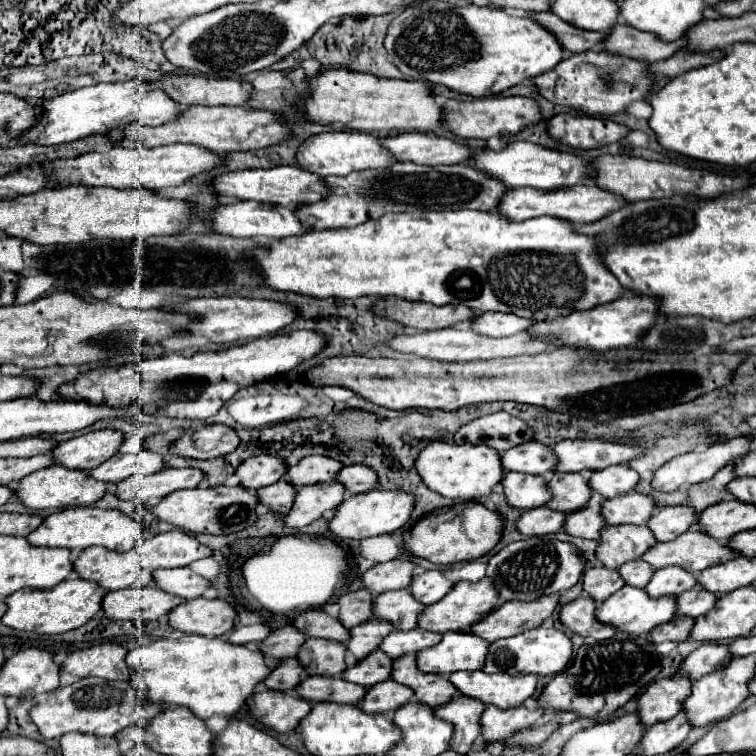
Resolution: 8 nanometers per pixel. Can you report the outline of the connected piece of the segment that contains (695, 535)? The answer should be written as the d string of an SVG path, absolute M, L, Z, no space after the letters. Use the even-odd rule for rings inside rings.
M690 529L674 541L658 543L650 551L646 551L642 559L646 559L654 569L680 565L686 571L694 573L734 559L734 551L730 551L728 543L722 543L704 531Z

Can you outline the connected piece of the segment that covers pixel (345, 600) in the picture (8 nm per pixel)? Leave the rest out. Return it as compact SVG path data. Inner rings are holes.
M360 589L360 591L354 591L354 593L346 593L338 599L338 605L340 605L340 615L338 619L348 627L356 627L364 621L368 621L374 613L372 613L372 607L374 607L374 595L366 589Z

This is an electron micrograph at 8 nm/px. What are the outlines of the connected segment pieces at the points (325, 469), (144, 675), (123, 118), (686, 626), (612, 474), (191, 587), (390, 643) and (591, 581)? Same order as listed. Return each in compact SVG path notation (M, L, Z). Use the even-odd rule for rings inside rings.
M310 455L300 459L296 465L288 467L286 481L292 483L294 487L304 487L304 485L316 485L316 483L328 483L334 481L338 475L338 469L344 465L336 459L324 457L324 455Z
M184 635L180 639L153 638L150 645L140 645L138 640L134 651L126 655L126 663L132 669L132 683L138 689L142 699L162 701L166 705L184 705L190 707L200 719L210 719L214 715L234 717L246 705L250 695L256 693L256 687L270 675L274 667L264 661L262 651L248 649L244 645L234 645L224 639L206 639L200 635Z
M132 79L124 83L98 83L92 87L66 91L58 97L46 99L46 115L42 115L42 123L38 123L38 127L30 127L22 143L58 145L88 135L106 133L126 123L156 127L174 119L178 113L180 113L178 103L174 103L164 91L142 91L140 79Z
M674 617L672 621L658 625L652 631L652 641L662 643L662 641L686 641L690 637L690 627L694 627L694 619L686 617Z
M612 465L590 475L592 491L598 491L602 497L612 499L614 495L626 495L638 483L638 473L628 465Z
M190 567L158 569L158 571L154 571L154 581L162 591L178 595L182 599L202 597L204 591L210 587L210 581L196 575Z
M420 627L412 631L392 631L382 643L380 649L388 653L392 659L406 655L406 653L418 653L422 649L434 647L442 641L442 633L432 633L432 631L422 631Z
M602 565L586 569L582 581L584 581L584 591L598 603L606 601L622 585L626 585L622 575L618 575L616 569L608 569L608 567L602 567Z

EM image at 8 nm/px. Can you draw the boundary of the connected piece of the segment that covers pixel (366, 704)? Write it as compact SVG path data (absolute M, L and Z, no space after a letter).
M388 679L368 689L366 697L362 699L362 709L366 713L386 713L386 711L394 713L398 707L406 705L412 697L414 691L410 691L410 687Z

